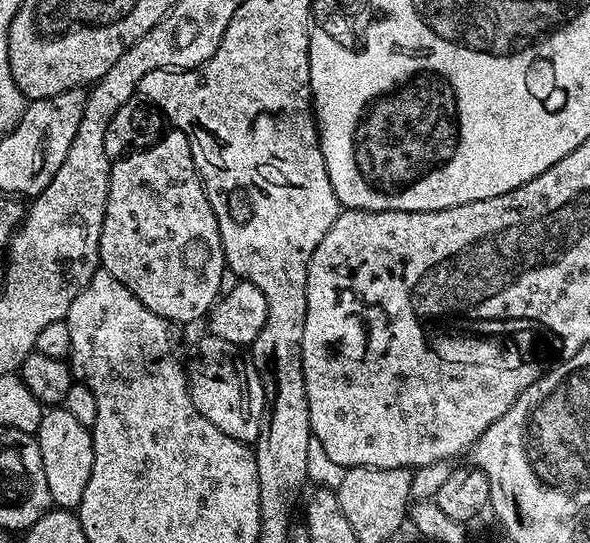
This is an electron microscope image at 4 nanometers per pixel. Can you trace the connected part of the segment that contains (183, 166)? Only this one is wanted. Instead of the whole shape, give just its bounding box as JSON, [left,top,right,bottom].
[99,130,227,326]

